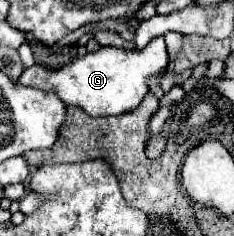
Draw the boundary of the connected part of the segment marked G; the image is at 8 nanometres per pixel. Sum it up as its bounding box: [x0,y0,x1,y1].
[19,39,168,117]

